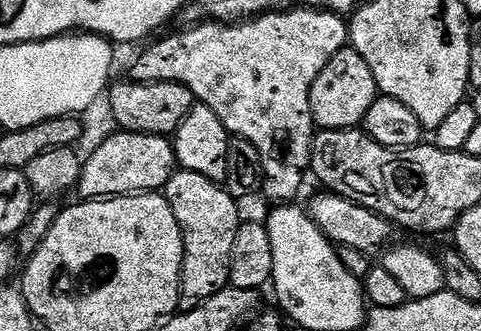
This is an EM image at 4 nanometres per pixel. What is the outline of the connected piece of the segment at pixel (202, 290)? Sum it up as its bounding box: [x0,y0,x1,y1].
[163,169,243,310]

